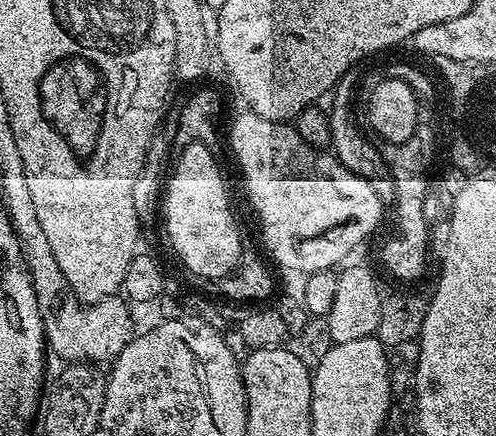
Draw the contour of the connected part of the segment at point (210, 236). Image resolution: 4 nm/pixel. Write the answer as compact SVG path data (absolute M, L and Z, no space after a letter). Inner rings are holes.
M192 144L189 148L185 148L179 153L180 161L177 162L176 169L173 170L172 177L168 180L168 188L166 184L166 191L162 196L162 226L164 222L164 228L168 231L168 240L172 243L173 250L180 255L181 262L184 263L194 275L201 276L204 280L219 282L224 276L230 275L230 273L236 269L236 265L239 264L242 255L242 247L240 248L240 228L236 225L236 216L232 213L232 200L228 197L228 184L224 181L224 176L220 173L220 164L212 157L212 153L214 153L213 149L204 144Z

